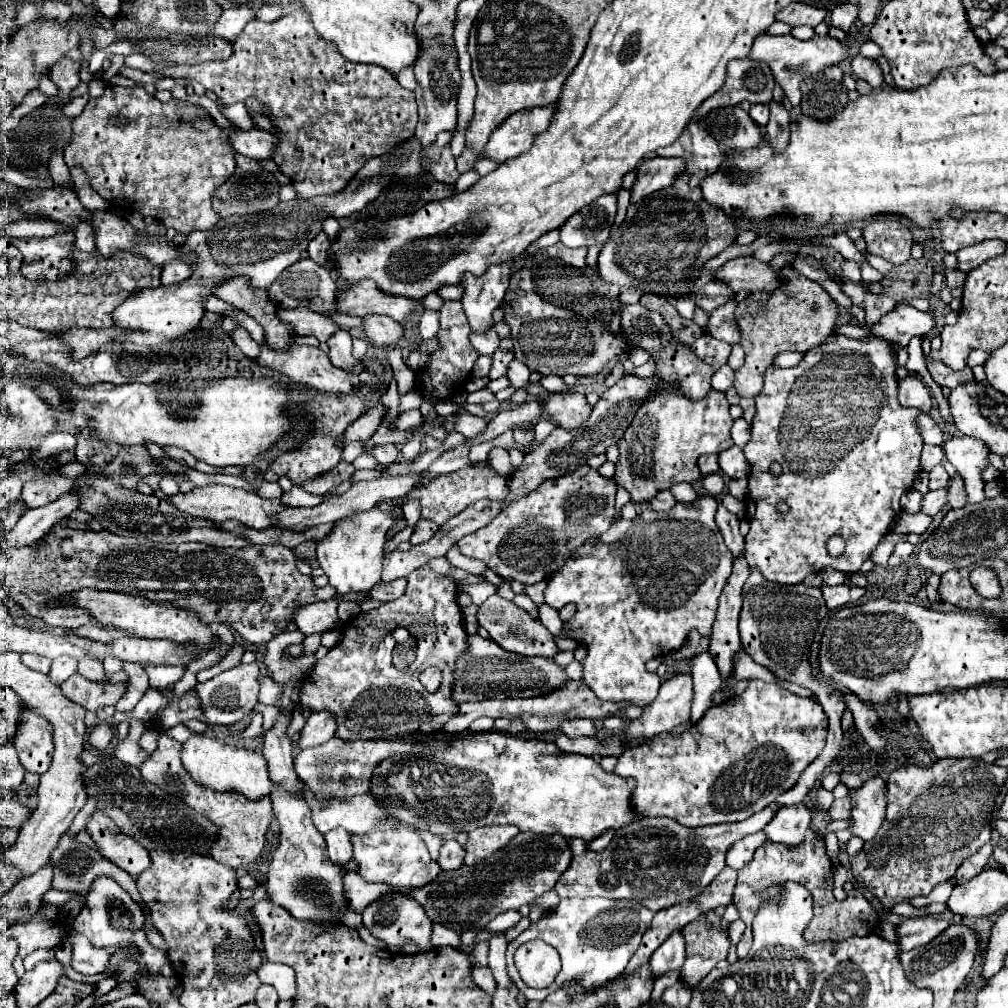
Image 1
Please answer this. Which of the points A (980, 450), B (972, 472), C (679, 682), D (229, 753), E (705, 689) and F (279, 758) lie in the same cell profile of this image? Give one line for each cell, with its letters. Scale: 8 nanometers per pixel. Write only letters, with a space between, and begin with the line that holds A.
A B
C
D
E
F

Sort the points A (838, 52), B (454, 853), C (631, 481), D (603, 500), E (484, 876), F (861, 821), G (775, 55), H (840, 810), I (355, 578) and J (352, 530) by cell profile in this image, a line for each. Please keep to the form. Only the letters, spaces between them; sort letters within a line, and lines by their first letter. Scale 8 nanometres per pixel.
A G
B
C
D
E
F
H
I J

